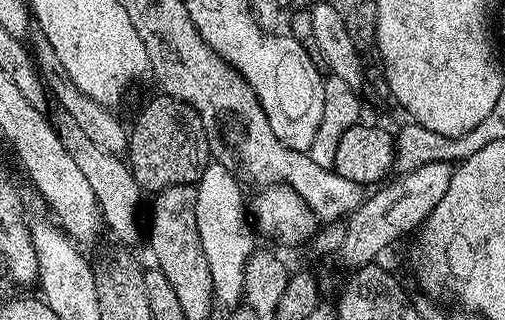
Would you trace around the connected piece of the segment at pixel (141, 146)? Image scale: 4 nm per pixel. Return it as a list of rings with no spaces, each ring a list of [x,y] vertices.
[[[162,92],[156,95],[140,112],[135,127],[130,127],[126,152],[131,175],[144,192],[158,192],[177,184],[189,186],[198,183],[213,157],[209,130],[199,119],[199,113],[173,96]]]

